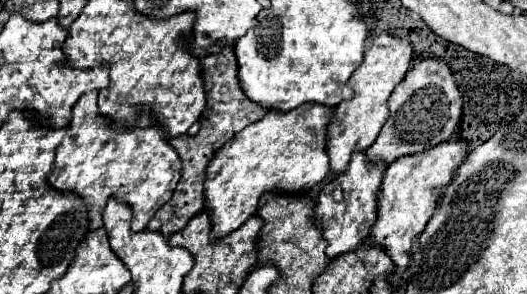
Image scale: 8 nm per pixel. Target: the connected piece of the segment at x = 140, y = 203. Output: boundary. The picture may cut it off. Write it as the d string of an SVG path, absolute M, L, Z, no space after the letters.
M89 90L77 100L69 132L55 152L55 168L49 176L49 184L57 190L75 190L85 198L91 230L101 226L107 198L111 194L117 196L133 208L131 230L139 232L171 198L181 176L179 154L171 150L171 136L167 136L167 130L161 124L151 122L145 128L137 124L121 126L97 110L97 90Z

